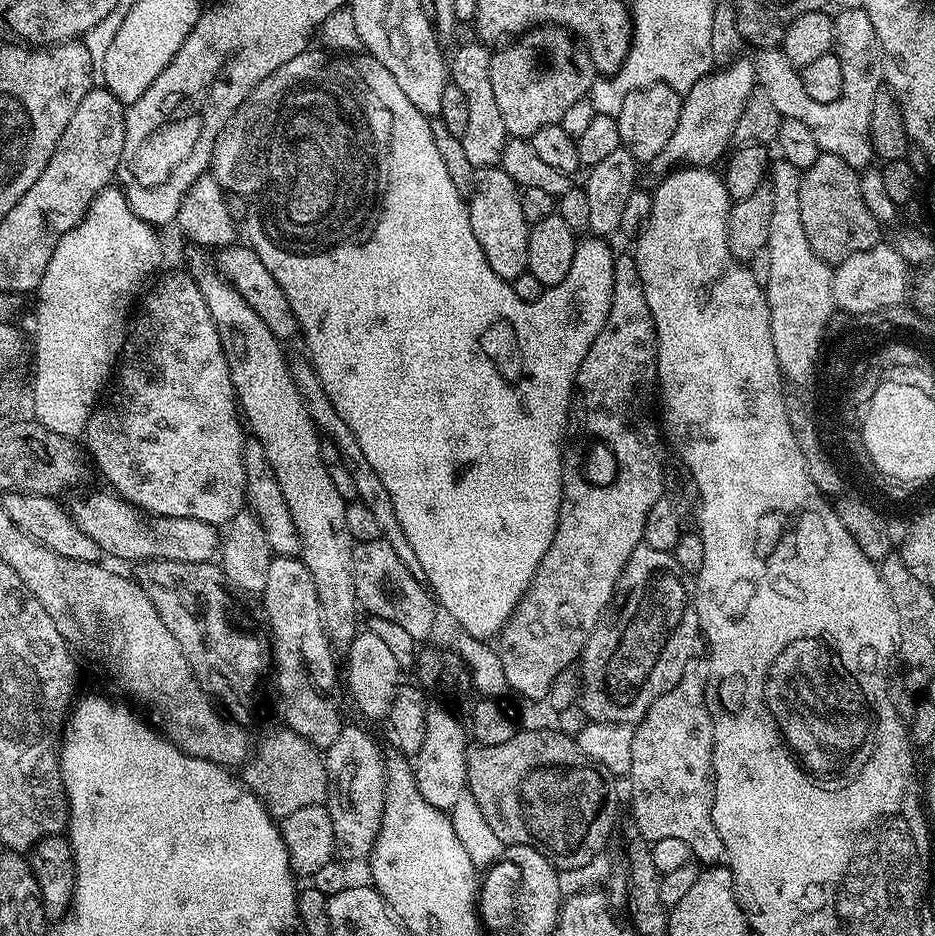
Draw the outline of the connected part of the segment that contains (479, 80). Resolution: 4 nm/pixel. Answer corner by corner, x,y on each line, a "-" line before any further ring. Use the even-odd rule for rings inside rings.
487,43
464,44
450,56
451,83
466,94
467,125
466,134
460,137
462,150
466,150
467,160
478,168
494,168
499,165
502,150
510,139
506,130
506,122
502,122
502,113
498,110
498,102
494,99
494,85
490,82
490,66
494,55

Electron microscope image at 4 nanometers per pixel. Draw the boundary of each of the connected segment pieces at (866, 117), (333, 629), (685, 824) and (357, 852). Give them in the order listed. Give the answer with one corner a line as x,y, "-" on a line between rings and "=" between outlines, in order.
864,8
840,10
834,20
836,42
834,51
842,65
842,94
829,104
813,104
812,116
804,116
802,122
808,120
806,126
812,124
810,130
816,129
815,136
820,136
818,146
821,152
829,152
852,168
863,170
873,163
872,139
870,138
870,106
874,102
874,94
884,84
884,71
880,61
880,44
874,34
874,22
866,14
=
192,246
189,249
187,275
200,287
202,298
206,298
206,310
210,310
210,318
214,318
214,326
218,330
218,338
222,342
222,350
226,354
230,378
236,391
236,403
242,409
243,419
251,435
260,441
262,450
278,478
278,486
282,486
282,498
286,498
290,518
294,518
294,528
298,530
299,559
304,561
306,570
310,570
310,578
314,578
314,590
322,606
324,629
328,631
328,637
332,639
333,645
347,646
358,631
356,625
358,605
352,573
354,541
350,530
346,530
346,501
338,494
338,486
334,486
334,478
330,478
328,473
329,461
324,460
324,452
320,449
321,433
306,410
302,394
298,394
289,357
284,357
285,345
252,309
250,302
246,302
246,298
242,298
236,287
222,275
213,257
211,260
208,257
211,255
199,246
=
700,658
693,659
676,685
666,690
662,698
658,698
648,707
644,717
632,730
634,743
628,776
632,780
632,816
636,819
637,830
641,832
637,833
648,842
662,838
679,838
681,842
686,842
686,846
690,846
693,857
701,865
716,866
725,859
725,855
712,813
716,797
716,776
712,773
714,730
712,715
708,712
708,678
707,663
=
341,727
338,738
326,750
324,765
328,767
328,799
326,807
330,818
334,822
334,838
336,839
337,853
342,857
349,856
356,860
359,856
367,857
372,851
374,842
380,833
382,816
384,814
384,796
388,775
384,769
385,753
380,753
376,740
364,728

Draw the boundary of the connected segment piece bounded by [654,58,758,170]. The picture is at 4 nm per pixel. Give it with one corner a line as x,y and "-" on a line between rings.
737,58
730,66
713,70
698,82
694,82
692,89
683,97
678,126
670,142
666,142
664,149
656,156
655,167
668,170
683,164
698,168
715,165
715,160
729,151
734,126
738,126
738,118
742,118
746,102
757,88
756,72
748,58

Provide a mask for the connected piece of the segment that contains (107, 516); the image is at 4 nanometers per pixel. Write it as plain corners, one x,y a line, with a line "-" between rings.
111,491
88,492
85,496
76,496
70,503
72,520
94,542
98,542
101,553
105,557
113,556
116,560
132,560
141,562
147,560
177,560
178,562
202,563
211,561
217,555
218,545
222,539
217,525
207,524
198,518
174,518
173,516
152,516
145,518
123,496
117,496

